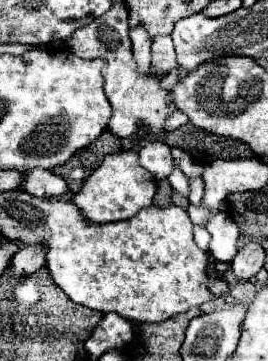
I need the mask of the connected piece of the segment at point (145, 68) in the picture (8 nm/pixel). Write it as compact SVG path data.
M134 27L130 29L130 39L134 45L134 59L136 59L138 71L148 73L150 71L150 45L152 45L148 31L144 31L144 27Z

